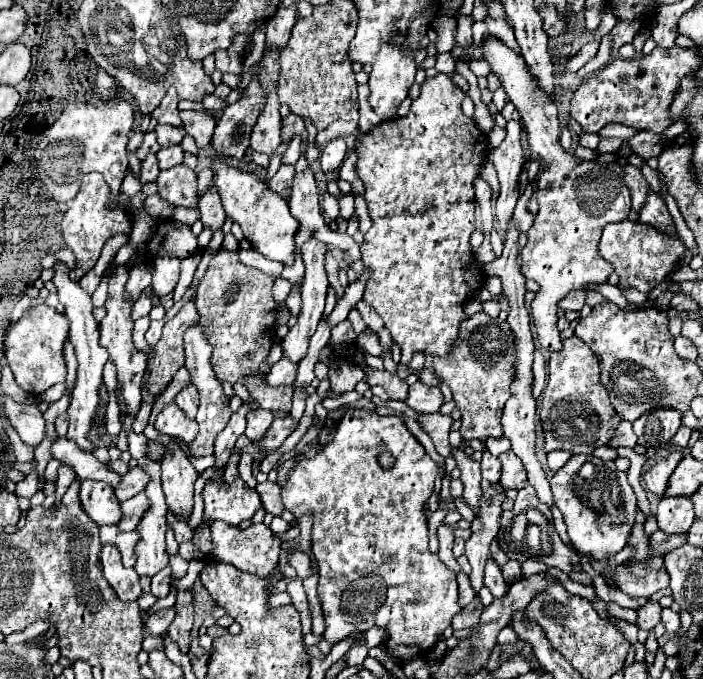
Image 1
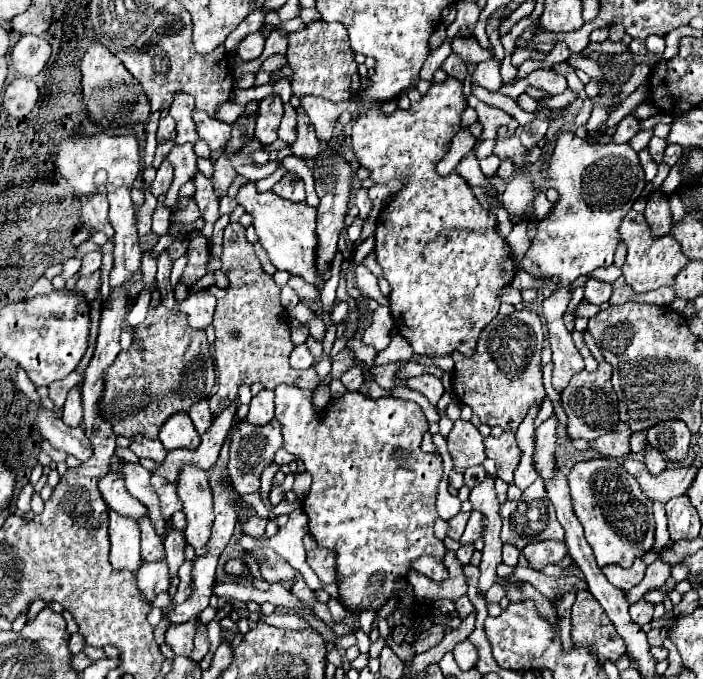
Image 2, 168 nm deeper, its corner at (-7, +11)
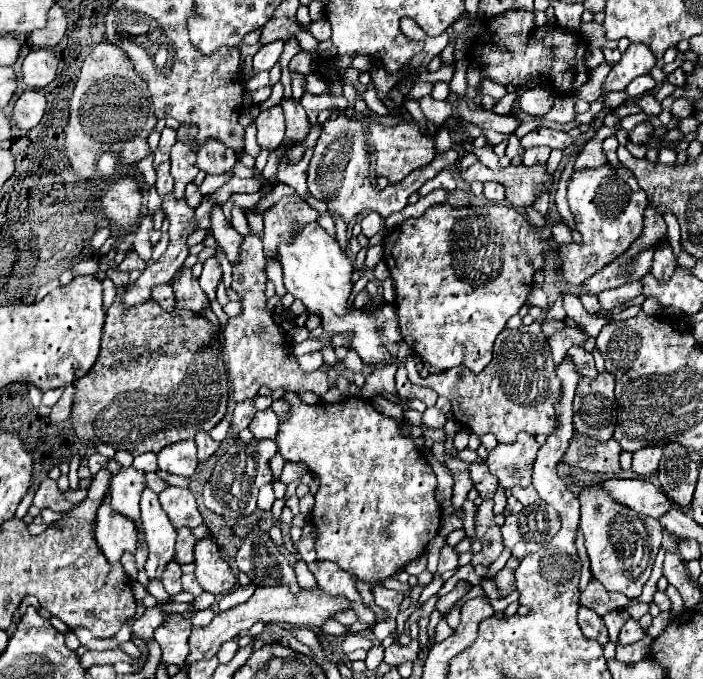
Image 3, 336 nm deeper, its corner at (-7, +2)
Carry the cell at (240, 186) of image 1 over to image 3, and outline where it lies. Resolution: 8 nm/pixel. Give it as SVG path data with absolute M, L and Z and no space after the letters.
M318 223L306 225L302 229L302 233L294 235L294 243L290 243L290 245L282 243L278 247L278 253L280 253L280 263L284 269L284 285L286 285L288 293L292 293L304 305L312 305L312 307L308 307L308 311L322 319L322 327L326 333L330 333L330 331L338 331L338 333L330 333L330 335L354 333L346 347L354 349L360 355L362 363L368 367L378 367L378 365L384 365L390 361L390 353L382 345L380 337L374 335L374 333L378 333L374 319L368 319L368 315L364 315L366 311L356 309L352 303L348 305L348 299L352 293L354 263L340 249L338 241L334 237L330 237Z

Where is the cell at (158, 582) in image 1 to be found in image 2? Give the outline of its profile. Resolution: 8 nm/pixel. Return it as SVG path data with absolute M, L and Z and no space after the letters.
M172 530L172 534L168 534L166 540L164 540L166 558L168 558L168 564L170 564L170 576L174 576L186 560L184 558L184 546L186 546L186 538L178 530Z

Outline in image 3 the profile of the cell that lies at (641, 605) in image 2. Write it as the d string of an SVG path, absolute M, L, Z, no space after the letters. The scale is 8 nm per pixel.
M628 619L628 623L622 627L620 635L618 635L618 645L630 645L630 643L636 643L640 639L644 639L644 629L640 627L638 621L634 619Z

